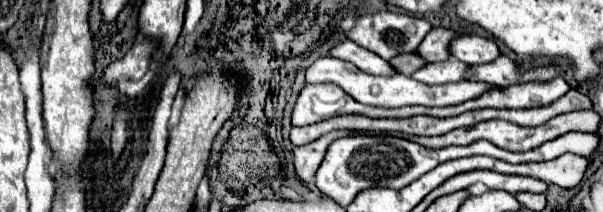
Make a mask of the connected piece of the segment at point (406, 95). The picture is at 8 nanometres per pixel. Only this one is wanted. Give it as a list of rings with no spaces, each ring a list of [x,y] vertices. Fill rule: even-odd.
[[[319,57],[311,67],[307,67],[305,73],[307,83],[333,83],[339,85],[345,93],[349,93],[353,99],[365,105],[375,107],[403,107],[403,105],[429,105],[429,107],[445,107],[445,105],[459,105],[469,99],[477,99],[483,93],[497,89],[489,83],[477,83],[477,81],[459,81],[459,83],[445,83],[445,85],[425,85],[421,81],[415,81],[407,75],[391,75],[391,77],[375,77],[365,71],[359,71],[353,63],[335,59],[335,57]]]

